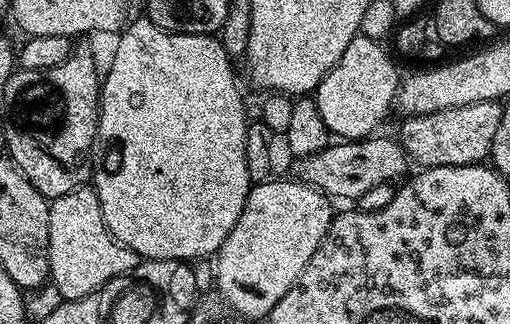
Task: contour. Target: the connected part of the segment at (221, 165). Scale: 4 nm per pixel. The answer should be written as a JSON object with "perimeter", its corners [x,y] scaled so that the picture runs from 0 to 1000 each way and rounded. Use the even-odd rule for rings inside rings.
{"perimeter":[[[276,59],[249,80],[233,105],[231,123],[235,130],[227,139],[227,154],[220,164],[220,191],[212,201],[212,228],[202,228],[200,259],[196,265],[196,367],[188,377],[188,444],[184,451],[184,481],[180,491],[180,556],[178,568],[184,574],[188,599],[192,602],[192,627],[200,639],[200,664],[208,701],[220,716],[222,731],[235,744],[249,762],[259,769],[276,799],[290,796],[294,802],[345,802],[363,809],[382,809],[382,793],[408,793],[429,781],[435,750],[443,738],[443,725],[451,725],[451,713],[459,701],[459,688],[467,688],[467,664],[475,664],[475,639],[486,611],[486,590],[494,580],[498,562],[490,552],[490,540],[482,528],[482,404],[486,401],[486,377],[490,352],[478,340],[478,299],[471,290],[471,262],[463,253],[463,225],[455,216],[459,198],[457,179],[447,170],[437,145],[433,117],[424,108],[410,108],[406,102],[329,102],[324,90],[310,86],[302,68]]]}

